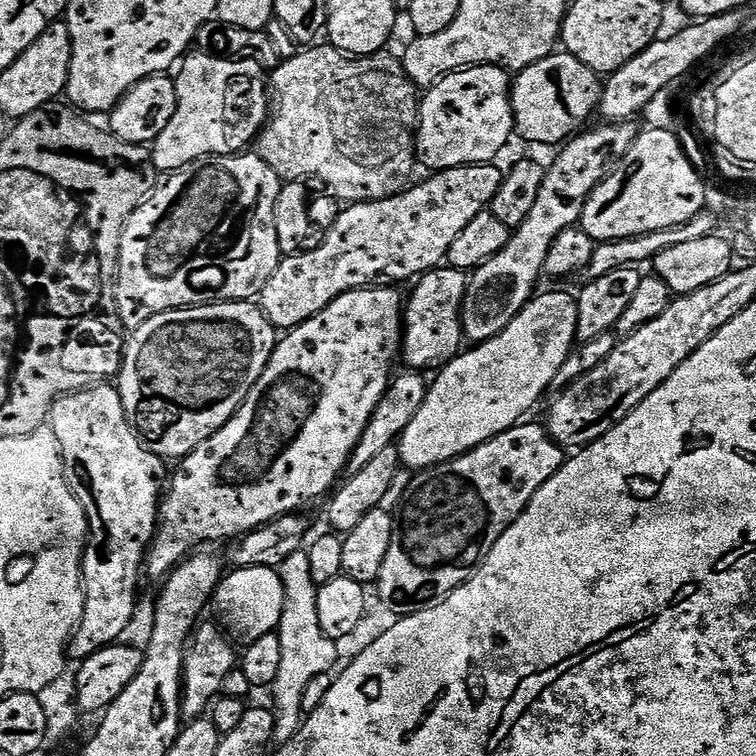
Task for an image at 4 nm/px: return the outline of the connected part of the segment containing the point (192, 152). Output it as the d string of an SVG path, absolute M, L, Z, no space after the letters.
M199 50L183 57L174 76L174 118L166 122L166 130L158 134L150 148L157 173L178 172L204 156L243 153L247 149L244 147L259 137L270 116L270 92L262 81L252 80L252 71L253 65L247 60L209 56Z

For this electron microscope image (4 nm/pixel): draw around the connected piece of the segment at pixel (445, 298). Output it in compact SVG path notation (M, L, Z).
M441 266L425 272L423 276L415 281L416 289L412 292L412 297L407 297L402 308L402 319L404 321L404 339L402 341L402 360L409 369L439 370L444 365L456 359L460 355L466 344L464 334L464 322L462 319L462 309L464 306L464 296L468 293L468 276L459 268L451 266Z

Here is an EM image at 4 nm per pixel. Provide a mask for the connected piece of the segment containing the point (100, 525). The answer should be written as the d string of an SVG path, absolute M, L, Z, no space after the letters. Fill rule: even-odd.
M96 382L79 392L60 396L52 404L50 427L60 443L64 459L64 477L70 490L88 516L88 543L84 546L82 579L84 582L84 613L80 625L68 641L67 655L79 662L90 654L117 643L136 612L136 591L140 588L140 572L145 571L146 557L158 531L160 506L166 491L165 461L150 451L126 418L119 387L108 382Z

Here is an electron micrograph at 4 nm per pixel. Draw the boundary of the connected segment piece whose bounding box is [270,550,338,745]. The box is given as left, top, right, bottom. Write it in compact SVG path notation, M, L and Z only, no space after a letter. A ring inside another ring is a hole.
M301 550L290 554L290 558L286 558L286 562L280 564L278 571L280 580L284 583L282 597L284 609L280 612L280 629L278 629L278 635L282 642L282 667L278 670L278 678L271 686L270 695L276 699L276 708L274 707L276 735L274 740L277 745L282 745L290 742L300 728L302 717L305 715L302 698L306 694L306 686L310 686L310 682L314 682L314 678L318 678L318 674L326 674L335 669L338 644L337 641L328 637L326 630L322 630L322 625L318 622L318 594L320 590L314 582L314 574L310 572L310 558L307 551Z

